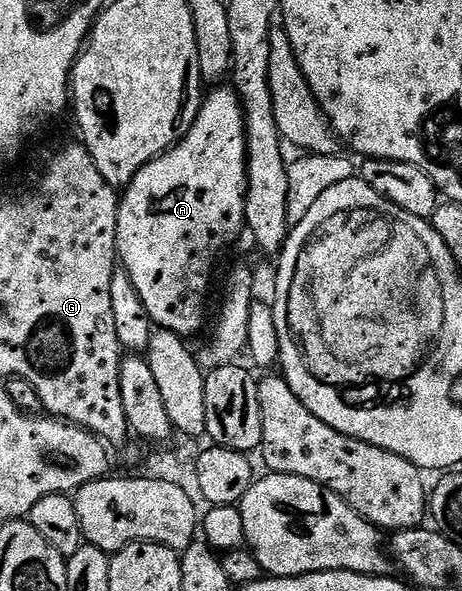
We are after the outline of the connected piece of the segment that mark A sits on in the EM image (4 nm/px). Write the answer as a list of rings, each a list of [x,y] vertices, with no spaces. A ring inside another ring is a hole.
[[[213,87],[213,89],[204,94],[203,100],[201,102],[201,109],[197,113],[197,118],[195,123],[187,131],[187,135],[182,137],[172,149],[168,149],[165,153],[161,153],[157,156],[151,163],[147,163],[141,170],[135,175],[135,179],[131,179],[131,183],[126,185],[123,192],[119,197],[119,215],[117,216],[117,256],[119,258],[120,264],[126,271],[131,275],[131,283],[135,283],[135,291],[139,291],[139,299],[143,299],[143,307],[147,307],[147,315],[151,315],[154,326],[157,329],[170,329],[173,333],[179,333],[182,337],[189,339],[192,338],[192,333],[197,333],[205,325],[205,304],[209,301],[209,284],[213,281],[213,268],[217,265],[217,256],[236,239],[240,233],[244,234],[246,232],[245,227],[245,192],[247,191],[247,151],[245,150],[245,112],[241,106],[241,101],[237,98],[237,90],[232,87],[226,87],[226,89],[217,89],[221,87]]]

